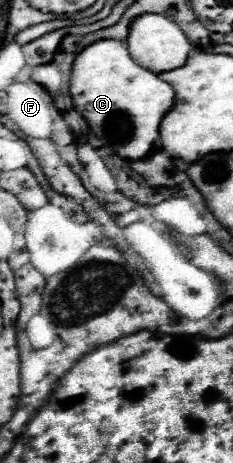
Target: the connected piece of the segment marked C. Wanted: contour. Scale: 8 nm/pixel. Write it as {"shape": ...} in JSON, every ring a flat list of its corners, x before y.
{"shape":[[97,40,73,60,71,98,93,134,125,160,145,158,159,138,159,122,173,106,175,92,157,74,135,64,123,40]]}

